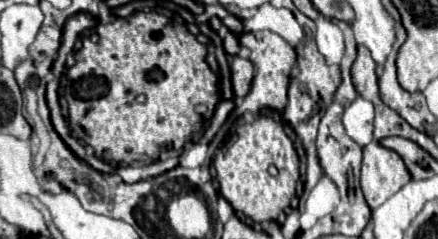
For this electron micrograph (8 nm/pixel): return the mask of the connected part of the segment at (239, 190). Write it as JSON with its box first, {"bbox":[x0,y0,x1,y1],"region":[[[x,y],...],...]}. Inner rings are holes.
{"bbox":[214,117,300,221],"region":[[[256,117],[252,125],[238,125],[234,134],[227,139],[222,149],[214,157],[216,179],[220,183],[220,193],[232,205],[234,211],[244,213],[254,221],[276,219],[284,207],[290,205],[290,199],[296,193],[296,183],[300,179],[298,155],[294,143],[284,133],[280,121],[272,117]],[[274,165],[278,175],[272,177],[268,167]]]}

